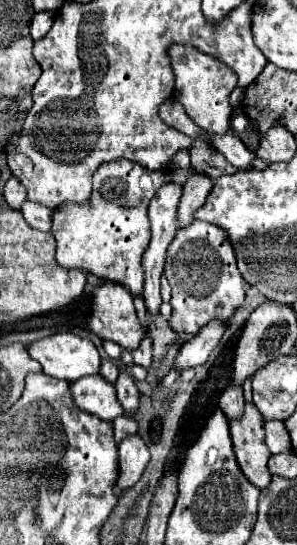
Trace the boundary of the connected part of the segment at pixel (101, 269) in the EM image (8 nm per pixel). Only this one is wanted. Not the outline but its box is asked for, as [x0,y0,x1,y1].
[52,159,166,295]

